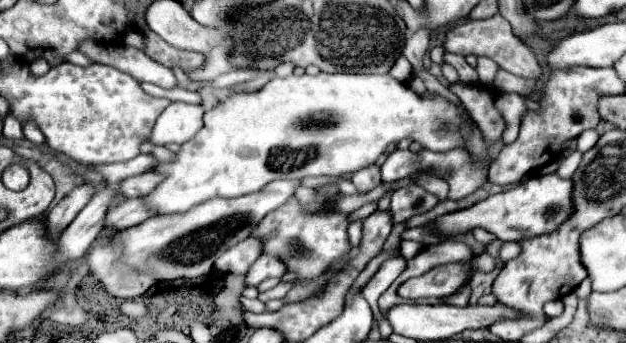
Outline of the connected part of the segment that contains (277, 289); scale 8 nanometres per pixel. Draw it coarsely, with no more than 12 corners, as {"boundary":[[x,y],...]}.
{"boundary":[[292,283],[259,293],[263,303],[272,299],[284,298]]}

